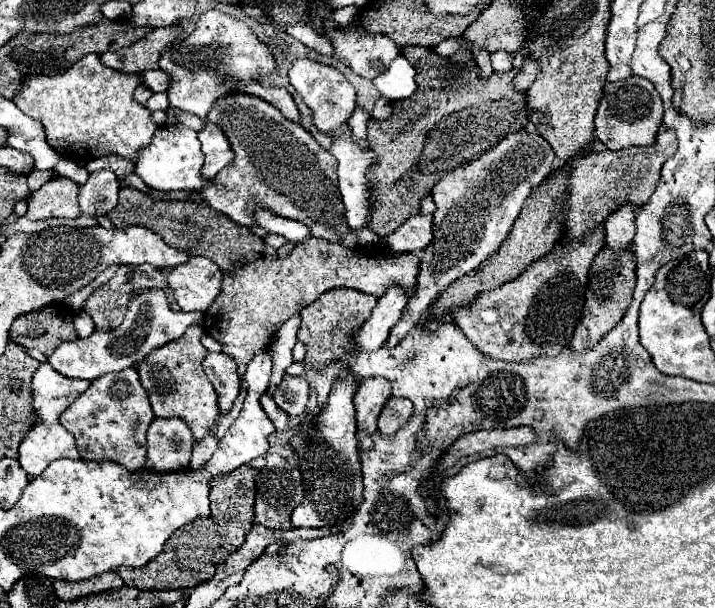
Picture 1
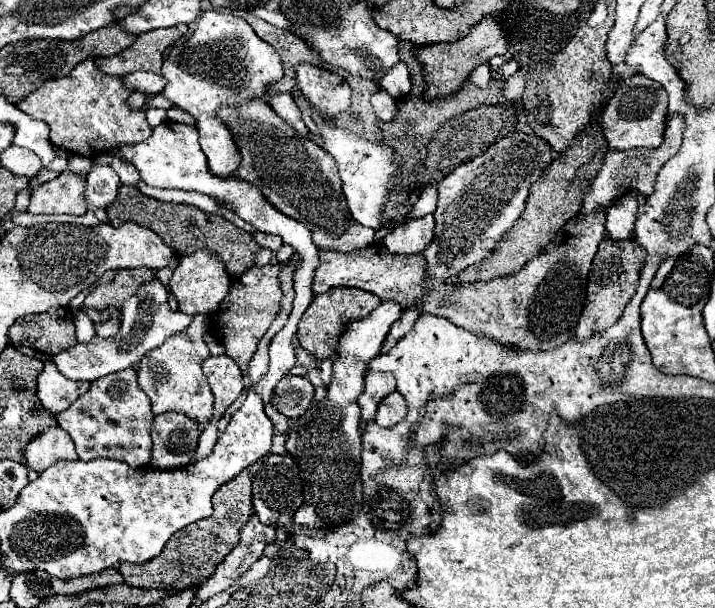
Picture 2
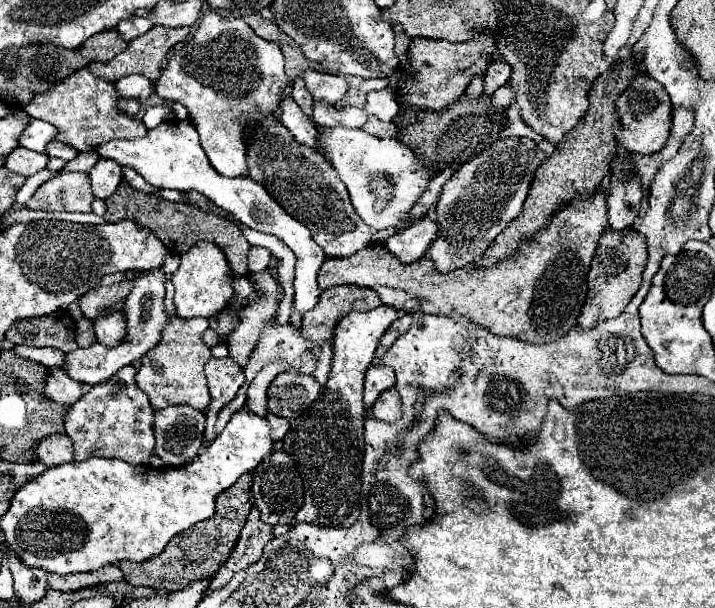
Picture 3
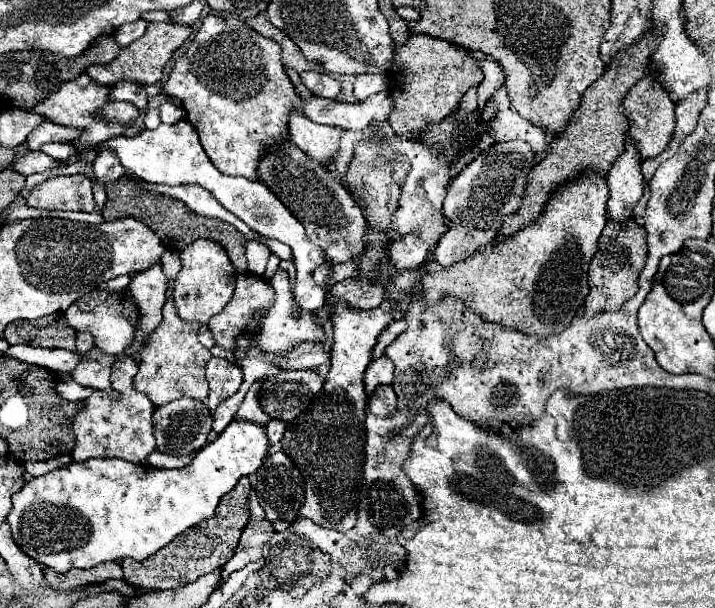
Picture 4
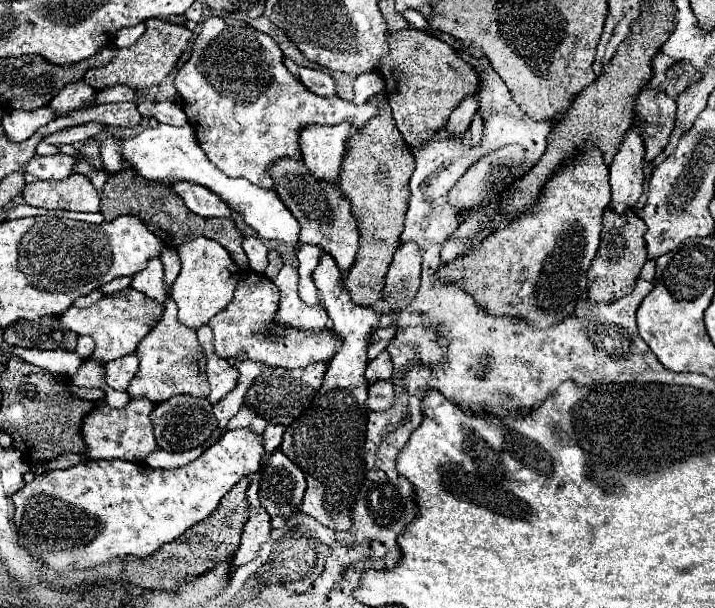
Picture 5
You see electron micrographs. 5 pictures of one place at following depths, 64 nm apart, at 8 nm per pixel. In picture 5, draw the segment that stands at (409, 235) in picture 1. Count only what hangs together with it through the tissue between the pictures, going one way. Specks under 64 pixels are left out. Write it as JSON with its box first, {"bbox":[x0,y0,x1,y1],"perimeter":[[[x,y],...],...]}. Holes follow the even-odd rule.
{"bbox":[382,242,422,314],"perimeter":[[[402,242],[394,252],[386,274],[386,288],[382,290],[382,300],[400,304],[394,308],[394,314],[398,314],[416,296],[420,288],[420,264],[422,256],[416,242]]]}

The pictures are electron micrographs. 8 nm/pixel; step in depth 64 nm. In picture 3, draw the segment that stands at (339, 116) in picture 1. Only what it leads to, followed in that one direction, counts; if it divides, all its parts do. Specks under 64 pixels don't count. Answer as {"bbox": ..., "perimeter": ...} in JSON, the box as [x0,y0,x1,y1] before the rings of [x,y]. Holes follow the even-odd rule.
{"bbox":[302,68,348,104],"perimeter":[[[308,68],[302,72],[302,80],[306,84],[306,90],[312,94],[316,102],[338,104],[348,90],[346,78],[338,74],[326,74],[326,72],[316,72]]]}

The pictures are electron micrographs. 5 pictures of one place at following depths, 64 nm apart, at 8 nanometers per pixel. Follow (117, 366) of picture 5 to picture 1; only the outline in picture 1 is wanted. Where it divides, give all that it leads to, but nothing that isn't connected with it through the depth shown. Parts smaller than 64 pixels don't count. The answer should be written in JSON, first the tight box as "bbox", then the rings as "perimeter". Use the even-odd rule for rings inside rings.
{"bbox":[62,368,154,472],"perimeter":[[[136,368],[106,374],[94,382],[96,394],[80,394],[76,402],[62,414],[62,426],[76,438],[78,452],[84,460],[110,460],[128,472],[138,472],[146,464],[146,430],[154,420],[148,394],[138,380]]]}

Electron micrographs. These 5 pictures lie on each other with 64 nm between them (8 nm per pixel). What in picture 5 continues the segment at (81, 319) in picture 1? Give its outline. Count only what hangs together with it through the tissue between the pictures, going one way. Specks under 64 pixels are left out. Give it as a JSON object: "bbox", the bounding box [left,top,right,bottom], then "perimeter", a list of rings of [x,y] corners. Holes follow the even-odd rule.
{"bbox":[76,336,95,360],"perimeter":[[[78,336],[78,346],[76,346],[76,354],[86,360],[89,358],[95,349],[95,342],[88,336]]]}

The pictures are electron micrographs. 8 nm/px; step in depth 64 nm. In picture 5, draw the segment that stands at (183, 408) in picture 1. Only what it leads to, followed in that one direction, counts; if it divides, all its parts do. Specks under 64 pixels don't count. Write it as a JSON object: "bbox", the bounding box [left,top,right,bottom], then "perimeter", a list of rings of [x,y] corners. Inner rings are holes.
{"bbox":[128,300,210,404],"perimeter":[[[172,300],[166,302],[164,318],[138,344],[136,356],[140,360],[140,366],[128,386],[128,394],[132,398],[144,396],[150,402],[158,404],[178,394],[188,394],[198,398],[206,398],[210,394],[210,384],[206,380],[206,354],[198,344],[196,330],[178,322],[176,304]]]}

